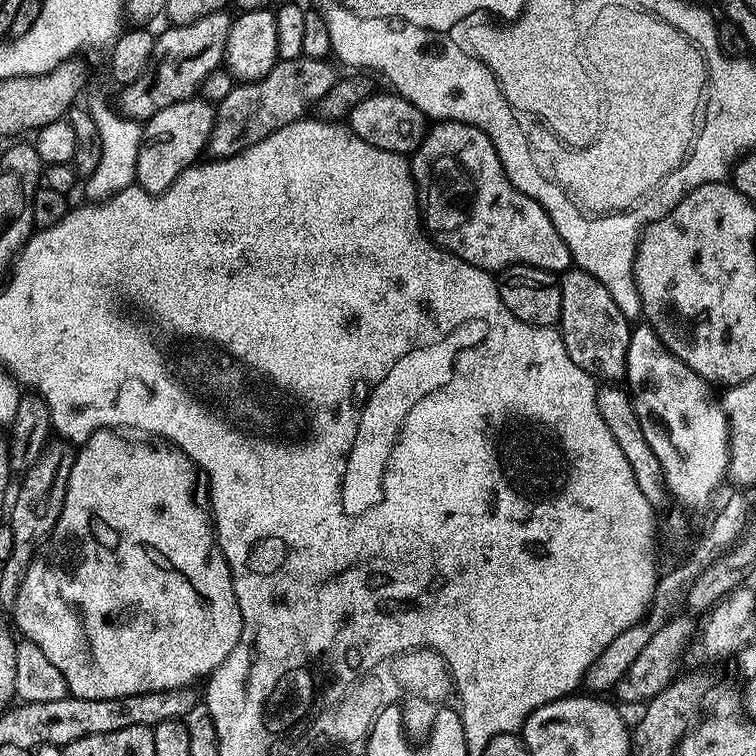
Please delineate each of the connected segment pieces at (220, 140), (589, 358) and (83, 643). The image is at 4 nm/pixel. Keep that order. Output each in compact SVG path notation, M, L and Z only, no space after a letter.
M299 56L293 60L277 59L270 74L266 74L260 80L237 83L230 90L230 94L226 94L226 98L222 98L222 102L215 105L216 117L214 126L210 130L207 155L213 160L225 160L254 146L254 142L262 142L262 138L274 134L274 130L301 119L305 113L303 112L304 99L310 100L314 96L322 98L336 84L338 73L330 65L328 60L311 60L308 56Z
M575 266L563 273L559 281L560 322L558 331L566 346L566 354L570 354L570 358L574 358L574 363L582 366L582 370L586 370L586 374L590 374L597 382L623 381L628 371L628 347L632 337L632 328L630 322L622 314L622 310L618 310L614 298L610 298L610 290L606 290L606 286L598 282L598 278L594 278L588 272Z
M111 428L99 429L93 432L89 440L79 445L62 502L62 514L58 514L54 530L48 534L47 540L29 561L14 605L15 631L23 639L38 646L38 650L42 650L42 654L46 654L46 658L50 658L50 662L54 662L54 666L62 670L62 678L66 678L66 686L71 695L87 700L126 698L130 694L143 692L164 694L170 688L191 685L196 682L192 680L199 676L207 677L219 667L230 654L230 650L234 650L242 634L242 614L238 610L238 602L232 589L232 571L216 543L209 505L205 501L203 504L196 497L196 463L182 449L171 443L143 444L140 440L127 440L117 432Z

